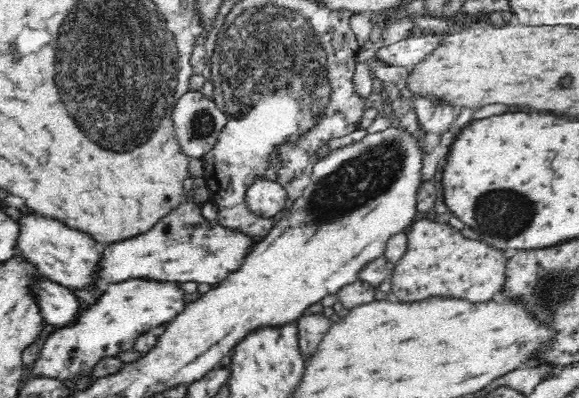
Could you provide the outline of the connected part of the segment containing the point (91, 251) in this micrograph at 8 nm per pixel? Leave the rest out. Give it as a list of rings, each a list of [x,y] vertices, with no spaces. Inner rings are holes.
[[[29,211],[23,212],[18,221],[21,224],[21,233],[17,239],[17,253],[27,256],[39,268],[41,274],[72,290],[83,291],[103,287],[99,275],[101,275],[101,263],[105,259],[103,253],[105,247],[97,243],[89,233],[65,227],[59,220]]]

